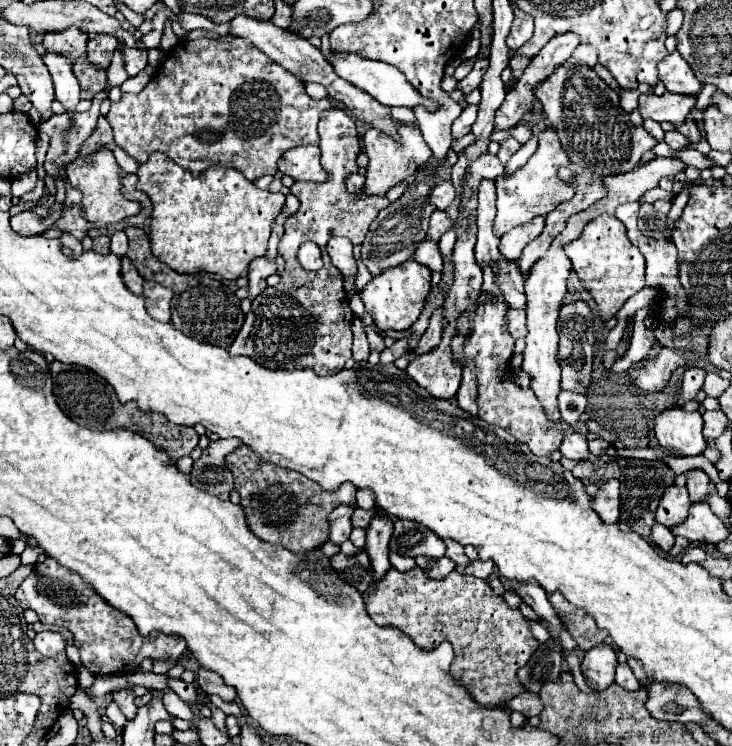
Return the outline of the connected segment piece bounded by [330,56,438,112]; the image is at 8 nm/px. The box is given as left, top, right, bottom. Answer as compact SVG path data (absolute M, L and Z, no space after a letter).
M332 56L330 64L334 64L336 74L340 78L344 78L350 84L354 84L356 88L368 92L380 104L386 104L386 106L406 106L410 110L414 110L416 106L424 106L428 112L436 112L438 110L438 102L434 102L430 98L424 98L420 92L416 92L416 88L412 88L412 84L408 84L406 76L402 76L402 72L396 70L394 66L388 66L388 64L376 62L376 60L364 60L362 56Z

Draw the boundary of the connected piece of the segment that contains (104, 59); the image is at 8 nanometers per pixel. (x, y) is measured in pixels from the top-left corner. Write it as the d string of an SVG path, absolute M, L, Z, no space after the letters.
M92 34L88 38L88 56L90 56L92 64L102 66L102 68L108 68L116 46L118 46L118 40L114 36L108 36L108 34Z

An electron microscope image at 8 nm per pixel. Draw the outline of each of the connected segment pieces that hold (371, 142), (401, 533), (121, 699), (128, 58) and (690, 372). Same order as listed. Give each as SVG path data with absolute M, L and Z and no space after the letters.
M400 122L398 124L398 138L394 136L388 136L384 132L380 132L378 128L370 126L368 132L364 134L362 138L364 142L364 152L368 154L370 162L366 166L366 188L362 194L386 194L388 188L400 184L402 180L410 178L416 174L418 166L428 162L430 156L432 156L432 150L428 148L428 144L422 140L422 134L420 134L420 128L416 128L414 124L404 124Z
M394 520L390 552L412 558L442 558L446 554L446 544L440 536L436 536L430 528L422 524L416 524L412 520Z
M114 692L112 700L118 704L118 708L124 712L124 716L128 720L132 720L136 716L136 704L134 704L132 692Z
M124 46L122 52L124 52L122 56L124 56L124 66L128 70L128 76L138 76L146 68L146 54L148 54L148 50Z
M698 366L686 368L684 382L682 382L682 396L684 396L684 400L690 400L690 398L696 396L696 392L704 384L704 376L706 376L706 372L702 368L698 368Z

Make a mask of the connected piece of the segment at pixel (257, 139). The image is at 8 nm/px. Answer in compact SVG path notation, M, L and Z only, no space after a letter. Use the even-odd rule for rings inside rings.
M198 38L176 46L156 70L156 76L140 94L122 94L118 102L112 102L108 122L114 130L114 142L132 156L138 164L144 164L152 152L164 152L176 164L188 168L192 174L200 174L208 166L222 164L242 170L248 180L256 180L266 174L276 174L278 158L296 146L318 144L320 114L332 108L332 98L314 100L304 92L304 84L286 68L272 62L264 52L244 44L242 40L216 42L210 38ZM260 114L268 114L268 126L254 130L254 122Z

